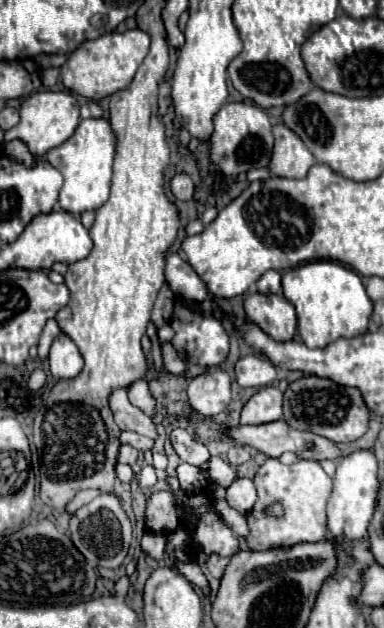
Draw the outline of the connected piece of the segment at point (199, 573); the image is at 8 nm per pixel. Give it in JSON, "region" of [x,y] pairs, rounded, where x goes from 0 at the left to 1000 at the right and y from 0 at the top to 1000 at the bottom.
{"region":[[[503,895],[503,898],[471,898],[471,911],[487,917],[492,927],[503,927],[508,933],[518,933],[534,949],[549,946],[544,927],[539,927],[539,920],[534,920],[534,914],[529,914],[529,908],[523,908],[523,901],[513,895]]]}

